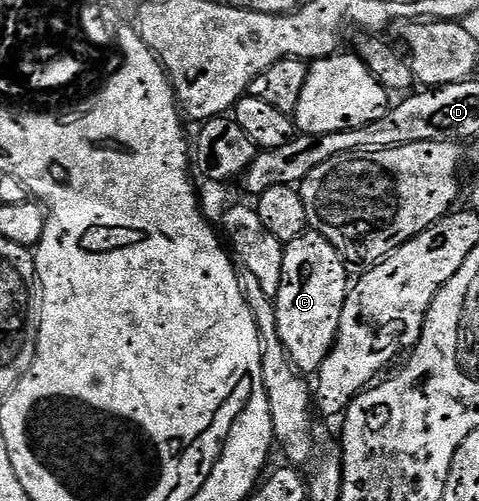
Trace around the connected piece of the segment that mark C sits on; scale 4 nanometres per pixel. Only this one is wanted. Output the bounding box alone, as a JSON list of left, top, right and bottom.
[275,230,351,374]

